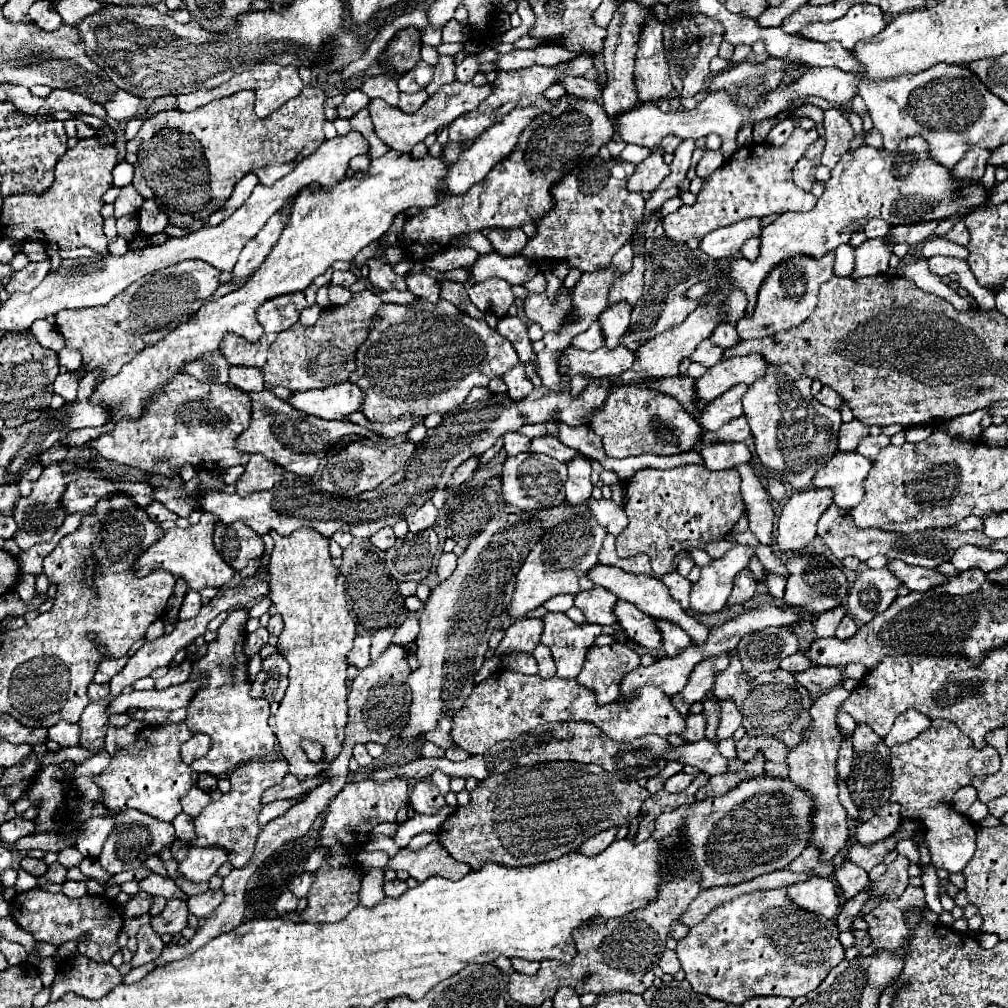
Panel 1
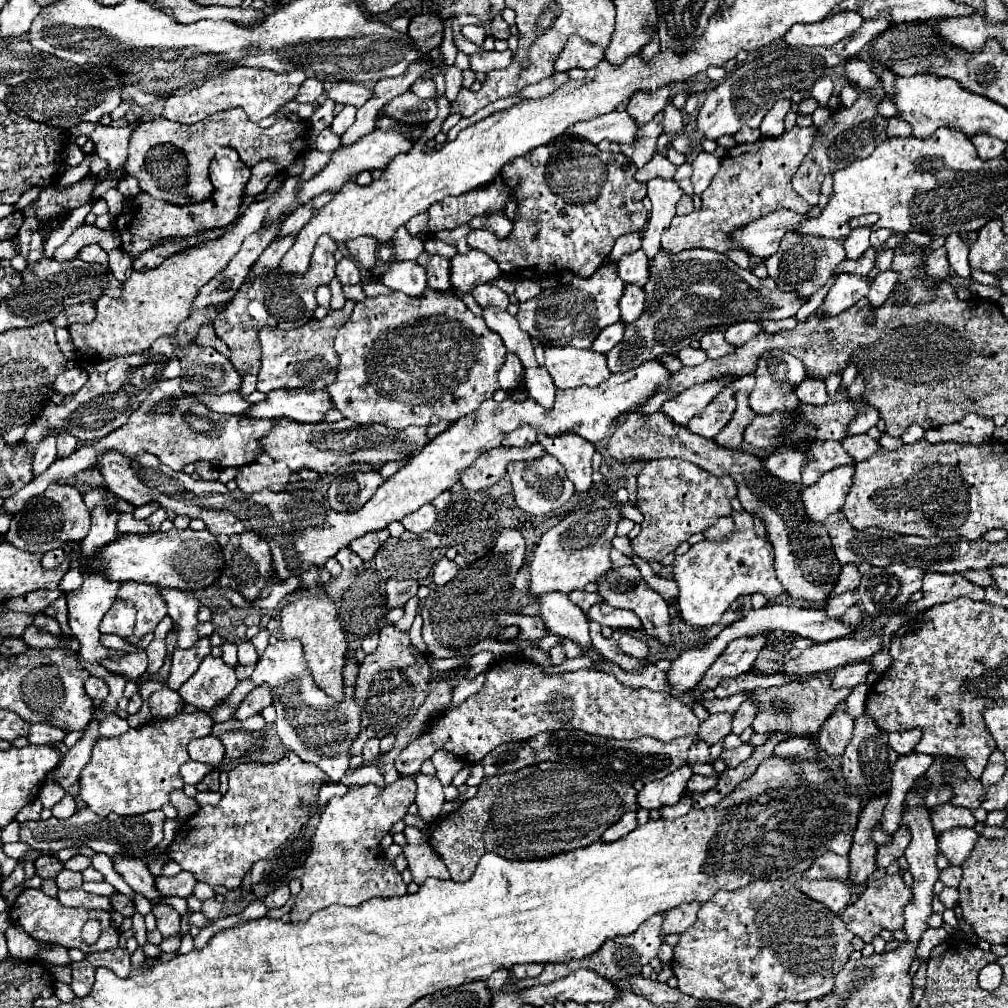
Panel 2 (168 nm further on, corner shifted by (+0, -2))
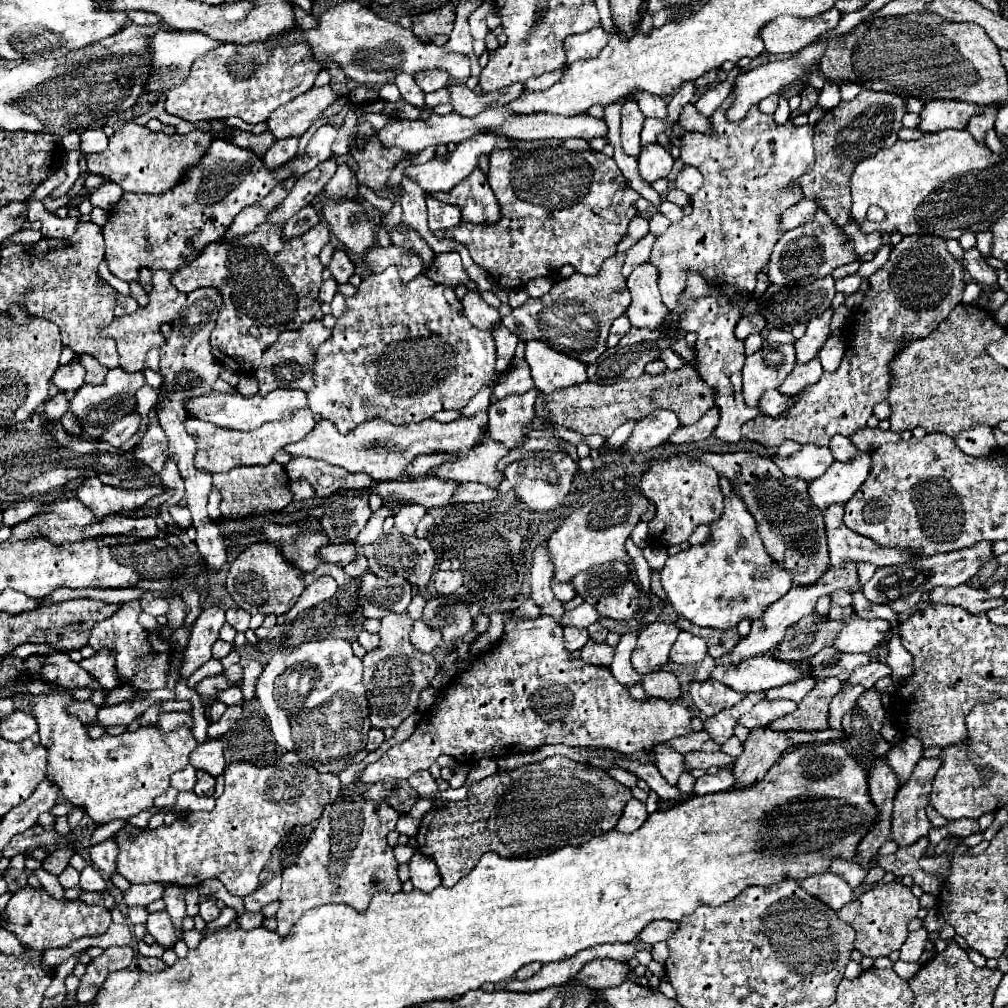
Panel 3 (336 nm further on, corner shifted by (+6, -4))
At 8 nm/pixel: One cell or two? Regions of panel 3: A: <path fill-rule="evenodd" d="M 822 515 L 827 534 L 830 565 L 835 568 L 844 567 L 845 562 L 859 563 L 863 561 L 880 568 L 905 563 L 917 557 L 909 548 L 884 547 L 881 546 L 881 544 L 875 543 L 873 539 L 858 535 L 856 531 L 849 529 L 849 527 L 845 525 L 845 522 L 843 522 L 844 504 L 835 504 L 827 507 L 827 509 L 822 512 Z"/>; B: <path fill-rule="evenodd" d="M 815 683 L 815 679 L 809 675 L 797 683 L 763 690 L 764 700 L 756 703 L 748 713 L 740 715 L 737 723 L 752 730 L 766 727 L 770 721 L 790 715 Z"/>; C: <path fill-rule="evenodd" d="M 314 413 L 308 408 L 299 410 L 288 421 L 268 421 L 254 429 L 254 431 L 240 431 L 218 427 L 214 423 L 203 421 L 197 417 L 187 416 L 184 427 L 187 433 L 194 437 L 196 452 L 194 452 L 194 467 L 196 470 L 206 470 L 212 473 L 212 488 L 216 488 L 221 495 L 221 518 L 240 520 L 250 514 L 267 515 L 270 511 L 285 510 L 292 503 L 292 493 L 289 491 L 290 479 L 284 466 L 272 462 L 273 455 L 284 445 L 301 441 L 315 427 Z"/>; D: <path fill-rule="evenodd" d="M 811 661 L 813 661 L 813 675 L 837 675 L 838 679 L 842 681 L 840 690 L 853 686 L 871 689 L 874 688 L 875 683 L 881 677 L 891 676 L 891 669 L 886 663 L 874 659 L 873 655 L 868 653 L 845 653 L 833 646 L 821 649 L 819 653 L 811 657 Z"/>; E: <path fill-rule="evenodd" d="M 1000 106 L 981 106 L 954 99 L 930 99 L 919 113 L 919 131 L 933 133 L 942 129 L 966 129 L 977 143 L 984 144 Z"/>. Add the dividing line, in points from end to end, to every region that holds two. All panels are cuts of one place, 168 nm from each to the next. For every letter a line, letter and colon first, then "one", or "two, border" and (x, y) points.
A: one
B: two, border (764, 700), (784, 698), (790, 699), (796, 704)
C: two, border (271, 462), (264, 465), (233, 466), (229, 470), (212, 474)
D: two, border (873, 659), (858, 666), (842, 682)
E: two, border (984, 106), (983, 112), (975, 114), (967, 122), (966, 128)

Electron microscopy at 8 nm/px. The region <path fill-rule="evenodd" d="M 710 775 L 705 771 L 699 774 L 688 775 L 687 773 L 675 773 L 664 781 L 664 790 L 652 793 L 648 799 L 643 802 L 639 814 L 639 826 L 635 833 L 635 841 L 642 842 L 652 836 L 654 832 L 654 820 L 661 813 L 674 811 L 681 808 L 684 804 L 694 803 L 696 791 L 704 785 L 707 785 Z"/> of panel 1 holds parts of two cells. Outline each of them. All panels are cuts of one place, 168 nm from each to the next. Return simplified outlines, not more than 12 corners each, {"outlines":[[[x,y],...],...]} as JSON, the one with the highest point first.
{"outlines":[[[675,773],[664,781],[667,793],[680,793],[693,781],[693,775]],[[700,771],[680,793],[652,793],[641,806],[635,841],[652,836],[654,820],[684,804],[696,791],[710,775]]]}

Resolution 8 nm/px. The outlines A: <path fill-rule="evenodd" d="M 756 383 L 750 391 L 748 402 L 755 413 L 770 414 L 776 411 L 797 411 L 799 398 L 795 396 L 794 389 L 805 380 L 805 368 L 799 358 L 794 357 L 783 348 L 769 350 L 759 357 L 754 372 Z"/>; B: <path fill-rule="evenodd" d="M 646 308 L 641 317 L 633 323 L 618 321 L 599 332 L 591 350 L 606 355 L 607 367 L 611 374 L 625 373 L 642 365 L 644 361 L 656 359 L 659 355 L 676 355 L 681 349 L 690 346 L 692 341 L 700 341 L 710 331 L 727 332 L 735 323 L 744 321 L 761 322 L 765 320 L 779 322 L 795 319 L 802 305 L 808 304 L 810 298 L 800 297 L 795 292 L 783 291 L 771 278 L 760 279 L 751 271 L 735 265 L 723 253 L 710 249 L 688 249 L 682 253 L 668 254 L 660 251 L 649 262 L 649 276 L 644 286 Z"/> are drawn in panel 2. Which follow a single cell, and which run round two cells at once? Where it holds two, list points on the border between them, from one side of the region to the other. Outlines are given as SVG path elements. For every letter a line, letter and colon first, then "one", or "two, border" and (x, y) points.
A: one
B: two, border (626, 324), (622, 338), (605, 354)

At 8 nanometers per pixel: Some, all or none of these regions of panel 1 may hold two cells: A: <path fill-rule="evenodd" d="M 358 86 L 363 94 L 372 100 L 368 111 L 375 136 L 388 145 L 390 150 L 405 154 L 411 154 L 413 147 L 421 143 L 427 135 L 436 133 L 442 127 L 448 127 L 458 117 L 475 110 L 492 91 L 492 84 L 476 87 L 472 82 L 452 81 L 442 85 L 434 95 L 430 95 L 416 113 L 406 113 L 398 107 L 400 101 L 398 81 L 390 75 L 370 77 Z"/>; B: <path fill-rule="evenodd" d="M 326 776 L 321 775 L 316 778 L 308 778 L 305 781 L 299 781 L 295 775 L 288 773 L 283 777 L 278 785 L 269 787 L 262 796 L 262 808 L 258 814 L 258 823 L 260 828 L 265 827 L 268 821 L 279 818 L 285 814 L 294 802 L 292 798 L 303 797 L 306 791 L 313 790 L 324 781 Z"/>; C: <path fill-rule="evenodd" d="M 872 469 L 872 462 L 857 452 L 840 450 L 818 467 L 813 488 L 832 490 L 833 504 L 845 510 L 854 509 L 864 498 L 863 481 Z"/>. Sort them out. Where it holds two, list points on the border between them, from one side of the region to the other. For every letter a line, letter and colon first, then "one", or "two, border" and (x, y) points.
A: two, border (371, 99), (378, 97), (393, 106), (397, 106)
B: two, border (290, 800), (275, 799), (262, 804)
C: one

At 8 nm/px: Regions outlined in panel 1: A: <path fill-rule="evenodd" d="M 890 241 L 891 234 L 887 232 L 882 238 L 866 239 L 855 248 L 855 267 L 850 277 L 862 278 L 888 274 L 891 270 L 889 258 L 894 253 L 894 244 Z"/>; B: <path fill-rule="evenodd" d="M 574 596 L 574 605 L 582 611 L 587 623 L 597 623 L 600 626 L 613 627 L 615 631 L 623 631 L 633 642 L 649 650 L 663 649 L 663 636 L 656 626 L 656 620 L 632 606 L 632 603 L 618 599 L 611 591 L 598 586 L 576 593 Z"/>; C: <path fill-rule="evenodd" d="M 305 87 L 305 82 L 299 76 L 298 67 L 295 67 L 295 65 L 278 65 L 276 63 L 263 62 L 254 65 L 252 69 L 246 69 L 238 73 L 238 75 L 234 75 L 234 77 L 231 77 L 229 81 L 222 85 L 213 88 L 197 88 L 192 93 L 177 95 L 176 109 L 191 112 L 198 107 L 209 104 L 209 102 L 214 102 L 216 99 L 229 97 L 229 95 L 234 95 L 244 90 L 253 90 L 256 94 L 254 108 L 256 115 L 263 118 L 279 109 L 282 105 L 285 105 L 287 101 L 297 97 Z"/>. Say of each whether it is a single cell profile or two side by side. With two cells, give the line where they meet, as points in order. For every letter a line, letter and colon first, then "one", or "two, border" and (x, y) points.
A: one
B: two, border (618, 599), (613, 610), (615, 619), (622, 630)
C: one

